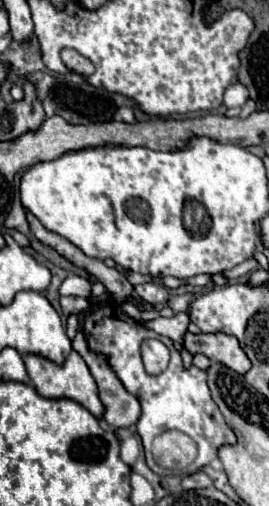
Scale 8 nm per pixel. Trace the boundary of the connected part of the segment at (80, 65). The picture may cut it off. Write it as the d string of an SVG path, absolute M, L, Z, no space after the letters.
M64 49L62 51L62 61L70 71L80 73L80 75L90 75L92 69L94 69L92 61L86 59L84 55L80 55L76 49Z

